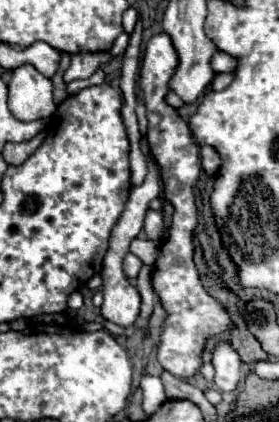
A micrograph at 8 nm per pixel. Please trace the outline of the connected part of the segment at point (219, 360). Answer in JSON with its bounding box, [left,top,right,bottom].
[212,344,242,392]

